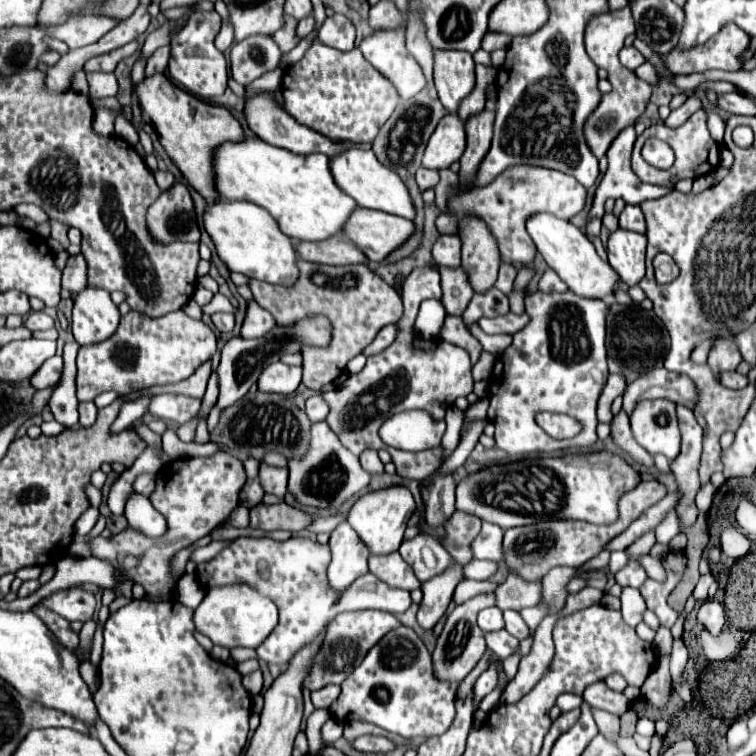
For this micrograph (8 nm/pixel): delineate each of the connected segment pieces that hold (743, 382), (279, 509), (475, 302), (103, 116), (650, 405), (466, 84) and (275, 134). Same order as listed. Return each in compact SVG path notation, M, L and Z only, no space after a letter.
M729 371L729 373L721 375L721 385L729 387L729 389L743 389L749 385L749 377L741 375L737 371Z
M259 503L249 513L249 527L263 529L263 531L285 529L291 533L299 533L311 523L311 519L313 517L303 513L299 507L287 503L277 503L277 505Z
M489 289L485 293L475 293L461 317L465 327L469 329L469 325L477 323L481 317L499 317L507 313L509 313L507 297L503 297L499 289Z
M97 109L97 111L95 111L95 119L93 119L93 129L95 129L95 133L101 135L101 137L111 137L111 135L115 133L113 121L115 121L115 113L113 113L113 111Z
M657 399L657 401L639 401L629 415L631 431L635 441L649 451L651 455L665 455L673 461L679 455L679 429L675 417L675 403Z
M435 51L435 87L443 107L457 115L461 101L475 87L475 63L465 51Z
M261 93L253 99L247 99L245 103L245 115L247 115L247 123L251 127L251 131L261 137L265 143L269 145L275 145L275 147L281 147L281 149L287 149L291 153L297 153L297 155L311 155L311 153L325 153L329 157L337 157L341 153L345 153L347 149L355 147L351 143L335 143L335 141L329 141L327 137L311 131L309 127L303 127L301 123L297 123L291 115L285 113L285 109L281 109L279 105L275 105L273 97L267 95L267 93Z

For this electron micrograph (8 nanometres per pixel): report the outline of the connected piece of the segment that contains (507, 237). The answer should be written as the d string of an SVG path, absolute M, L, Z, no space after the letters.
M517 165L501 173L493 183L487 187L475 187L471 191L463 191L449 201L451 213L437 217L437 229L441 233L457 233L457 223L463 215L479 215L495 235L501 251L501 261L505 263L531 263L535 257L535 243L527 237L525 219L539 211L549 211L559 215L561 219L575 217L585 205L585 189L579 181L571 175L545 169L545 167L525 167Z

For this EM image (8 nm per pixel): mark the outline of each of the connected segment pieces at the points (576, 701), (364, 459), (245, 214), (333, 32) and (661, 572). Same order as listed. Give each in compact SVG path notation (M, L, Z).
M563 693L557 697L557 707L561 711L571 711L575 707L579 707L583 703L583 699L579 695L573 695L573 693Z
M363 451L361 457L359 457L359 461L361 461L361 467L363 467L371 477L383 475L383 463L381 463L381 459L377 457L377 451Z
M217 201L205 211L205 229L211 235L221 261L237 273L273 285L293 287L299 279L299 255L293 239L279 231L279 225L263 207L247 201Z
M345 15L327 17L319 29L319 41L339 51L351 51L355 45L355 27Z
M649 555L642 556L639 558L640 564L644 567L649 578L665 581L666 575L665 570L661 567L661 563L658 559L650 557Z

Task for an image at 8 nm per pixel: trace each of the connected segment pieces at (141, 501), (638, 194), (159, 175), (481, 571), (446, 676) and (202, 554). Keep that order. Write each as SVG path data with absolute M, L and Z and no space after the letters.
M133 493L133 497L125 505L125 517L129 525L147 537L163 537L167 531L167 521L163 515L153 511L153 505L147 497Z
M629 125L625 127L611 143L609 151L607 151L607 159L609 159L609 169L605 171L599 187L597 187L597 193L595 193L595 199L593 199L593 207L589 211L589 219L601 219L603 217L603 211L605 211L605 199L613 197L613 199L623 199L625 203L631 203L631 205L639 205L643 201L649 201L649 199L659 199L663 195L669 195L673 189L669 187L651 187L651 185L645 185L637 179L637 175L631 171L631 151L633 151L633 143L637 139L637 133L635 133L635 127Z
M157 169L153 175L155 175L155 179L157 179L157 185L159 185L163 191L169 189L171 183L175 183L175 177L173 177L171 171L161 171L161 169Z
M473 559L473 561L465 563L463 569L469 569L469 579L485 581L497 571L497 563L495 561L477 561L477 559Z
M483 593L483 595L477 595L453 609L453 613L449 615L449 619L443 627L443 633L437 639L437 647L433 651L433 675L439 681L461 681L477 665L477 661L481 659L481 655L487 649L483 631L477 625L477 613L491 605L495 605L495 595Z
M211 541L207 547L197 547L193 553L191 553L191 561L193 563L203 563L203 561L209 561L213 559L223 547L227 545L227 541Z

